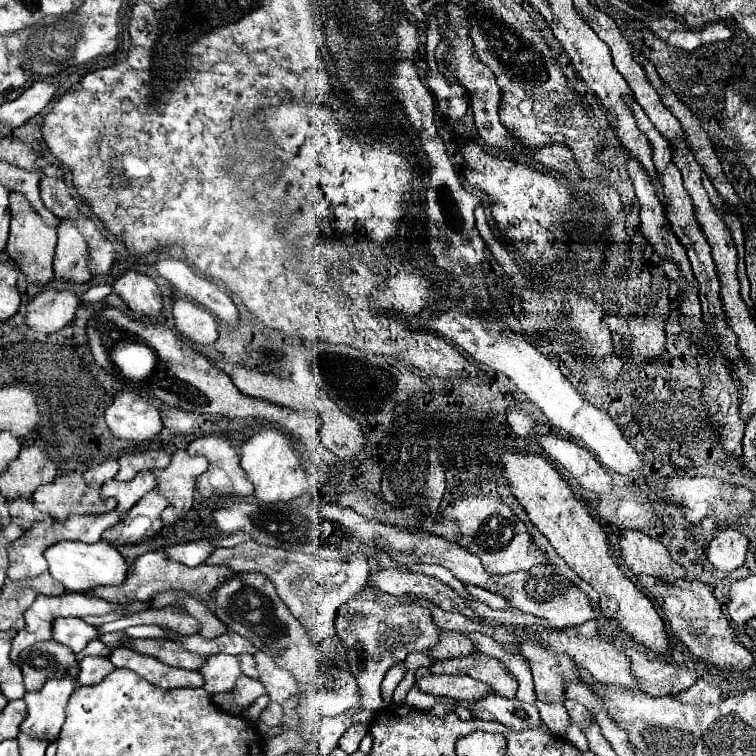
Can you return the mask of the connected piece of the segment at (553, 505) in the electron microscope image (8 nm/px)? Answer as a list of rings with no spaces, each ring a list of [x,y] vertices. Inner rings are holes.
[[[505,449],[499,461],[503,471],[507,473],[511,495],[527,511],[531,523],[549,539],[557,555],[563,557],[567,565],[599,593],[603,615],[615,619],[623,631],[627,631],[645,647],[657,653],[667,653],[669,639],[663,629],[663,619],[655,611],[651,599],[643,591],[639,591],[637,585],[615,563],[603,525],[595,517],[591,517],[589,509],[579,499],[575,499],[567,481],[541,455],[521,455]]]

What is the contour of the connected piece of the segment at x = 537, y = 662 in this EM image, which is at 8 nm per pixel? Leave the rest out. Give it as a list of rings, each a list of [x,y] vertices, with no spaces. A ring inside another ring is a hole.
[[[521,629],[517,631],[521,635],[521,647],[525,649],[521,653],[525,653],[531,663],[537,699],[543,703],[561,703],[561,685],[565,681],[581,679],[581,665],[575,663],[567,653],[555,653],[547,649],[535,639],[533,633],[523,633]]]

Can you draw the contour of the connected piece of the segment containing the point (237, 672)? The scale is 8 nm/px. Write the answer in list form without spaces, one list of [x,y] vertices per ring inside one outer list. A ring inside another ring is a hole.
[[[225,653],[211,655],[205,667],[201,667],[201,673],[205,677],[205,691],[209,691],[209,695],[233,691],[237,679],[243,675],[237,655],[225,655]]]

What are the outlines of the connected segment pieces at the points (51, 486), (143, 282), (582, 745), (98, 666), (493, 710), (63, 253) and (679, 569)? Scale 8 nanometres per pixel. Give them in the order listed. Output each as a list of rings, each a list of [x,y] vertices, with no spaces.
[[[79,471],[57,475],[51,483],[39,485],[31,497],[39,511],[57,521],[69,513],[105,513],[115,507],[115,499],[101,499],[99,489],[89,487]]]
[[[129,269],[117,277],[113,291],[129,305],[131,311],[141,317],[157,317],[161,313],[161,291],[149,275]]]
[[[569,723],[563,738],[569,741],[582,752],[585,752],[589,749],[588,741],[584,733],[578,727],[574,726],[573,723]]]
[[[83,657],[79,661],[77,681],[79,685],[95,685],[113,671],[113,663],[107,657]]]
[[[489,695],[481,701],[475,701],[475,705],[477,705],[473,713],[475,717],[507,725],[515,731],[535,729],[543,725],[537,707],[521,703],[519,699],[505,699],[501,695]]]
[[[61,219],[57,225],[57,249],[55,249],[55,277],[63,277],[75,283],[87,283],[89,271],[89,247],[85,237],[79,233],[73,219]]]
[[[621,531],[621,555],[635,575],[651,575],[659,581],[687,577],[685,567],[675,563],[665,547],[641,531]]]

